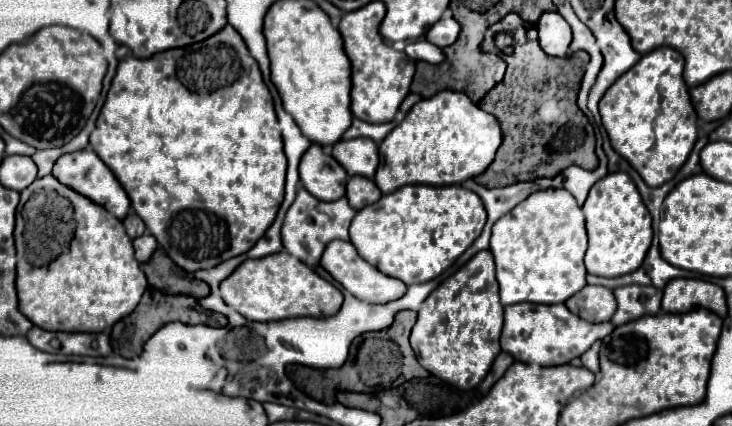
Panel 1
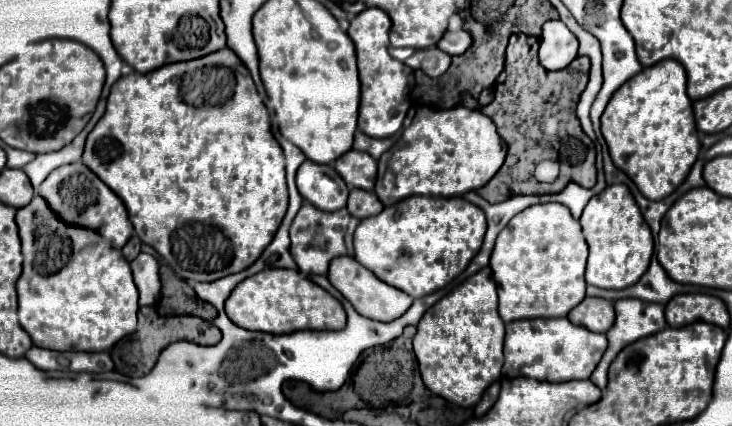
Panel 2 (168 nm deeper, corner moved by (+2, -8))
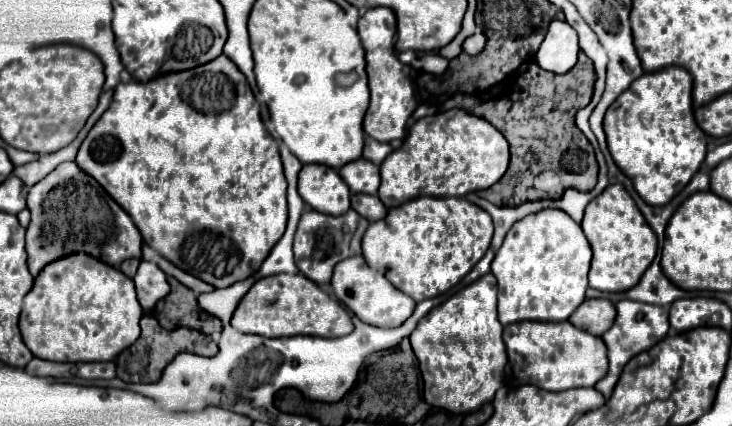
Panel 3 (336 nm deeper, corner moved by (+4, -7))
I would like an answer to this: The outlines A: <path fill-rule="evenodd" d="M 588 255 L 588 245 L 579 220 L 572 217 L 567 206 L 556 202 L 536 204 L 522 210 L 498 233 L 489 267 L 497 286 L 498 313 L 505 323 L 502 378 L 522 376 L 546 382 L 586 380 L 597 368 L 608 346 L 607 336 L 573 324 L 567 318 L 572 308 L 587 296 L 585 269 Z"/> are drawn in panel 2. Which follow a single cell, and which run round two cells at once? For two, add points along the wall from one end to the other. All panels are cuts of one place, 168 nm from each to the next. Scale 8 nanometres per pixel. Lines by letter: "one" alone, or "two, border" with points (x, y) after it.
A: two, border (566, 317), (534, 317), (515, 319), (505, 323)

